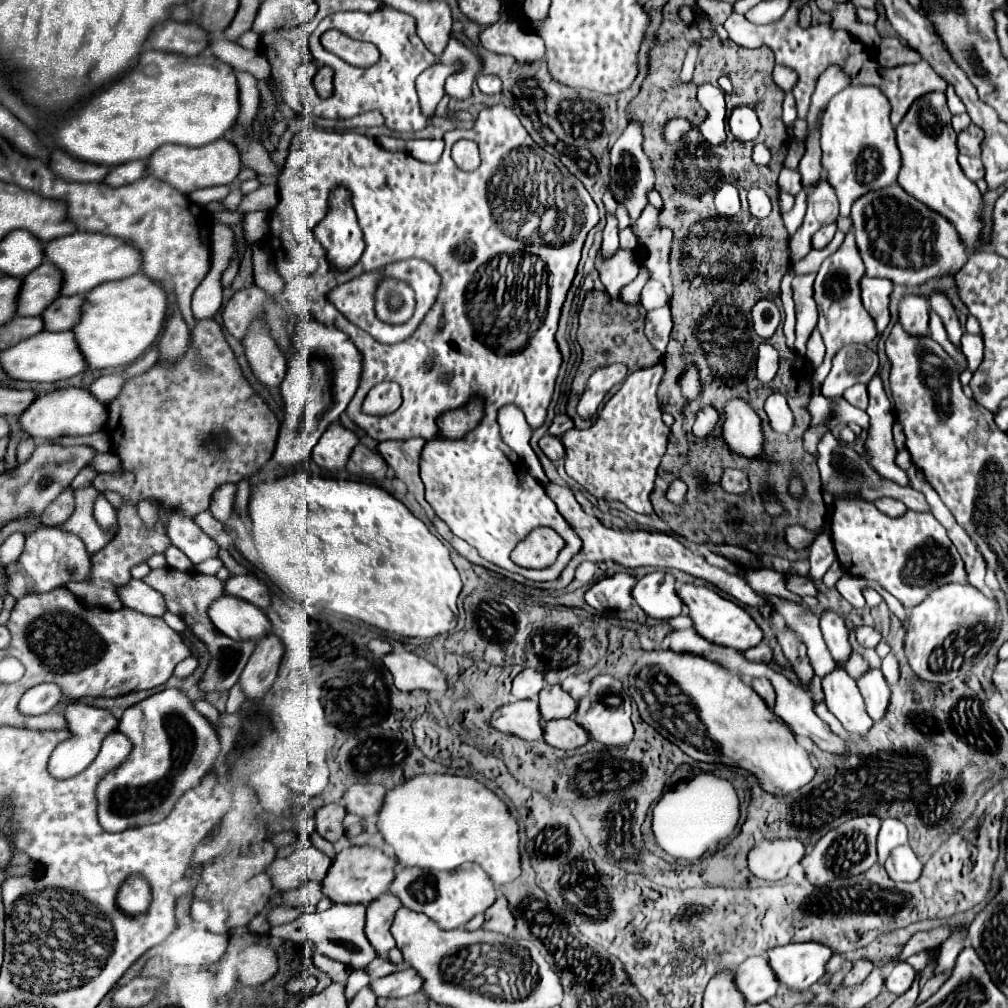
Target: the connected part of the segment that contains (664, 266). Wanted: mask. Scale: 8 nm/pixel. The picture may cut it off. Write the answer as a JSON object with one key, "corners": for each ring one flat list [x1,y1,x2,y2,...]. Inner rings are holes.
{"corners":[[656,204,646,206,640,214,640,220,632,226,632,230,639,242,649,249,645,265,652,274,652,278,662,280,668,290,668,296,672,296,672,282,670,282,670,268,668,268,672,230,660,230,658,214,660,214,660,208]]}

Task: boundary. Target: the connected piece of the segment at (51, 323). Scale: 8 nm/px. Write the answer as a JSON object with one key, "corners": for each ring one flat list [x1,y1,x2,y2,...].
{"corners":[[60,296,42,314,46,330,50,330,50,332,72,330,80,320,82,306,84,306,84,296]]}

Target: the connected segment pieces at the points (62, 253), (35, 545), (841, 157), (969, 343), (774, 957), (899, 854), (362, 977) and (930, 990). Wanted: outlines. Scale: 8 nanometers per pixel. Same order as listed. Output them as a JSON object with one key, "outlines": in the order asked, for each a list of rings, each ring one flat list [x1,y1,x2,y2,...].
{"outlines":[[[74,232,66,238,58,238,46,244,46,260,56,262,64,270,64,292,62,294,88,294,102,282,122,280,138,274,142,264,142,254,128,240,100,234,100,232]],[[40,526,36,532,26,536,26,548,18,562,6,566,6,588,8,594,12,594,16,600,30,592,50,592,56,586,64,586,70,580,72,582,86,582,90,578,92,562,90,554,84,546,84,542,68,532]],[[848,86,828,102,826,114,822,118,822,152,822,166,840,200,840,216,850,214,850,206,856,198,860,198,860,194,866,194,868,190,880,190,896,182,896,174,900,170,900,152,896,150,896,134,890,122,890,102,884,98,880,88]],[[964,334,960,344,962,344,962,350,964,350,966,358,968,358,968,370,976,372,980,362,982,362,982,356,984,356,982,338,980,336,972,336,972,334]],[[804,942,768,950,768,960,782,984,788,984,794,990,806,990,824,976,832,954,834,952,824,944]],[[909,845,895,848,885,863,885,869,896,882,913,882,922,874,922,862]],[[354,970,354,972,350,974,348,986,346,986,346,996,348,996,348,1000,352,1000,352,998,356,996,356,992,358,992,360,988,368,986,368,984,370,984,370,976,364,974,364,970]],[[948,972,946,974,940,974,940,976,932,976,924,986,922,986,922,990,920,990,920,994,918,994,918,1000,916,1000,916,1004,920,1004,920,1002,924,1002,928,996,932,996,940,986,942,986,942,982,948,978]]]}

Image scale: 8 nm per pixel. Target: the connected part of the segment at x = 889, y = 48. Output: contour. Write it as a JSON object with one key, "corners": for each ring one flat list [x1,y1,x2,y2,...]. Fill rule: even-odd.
{"corners":[[882,38,880,46,876,48,876,60,884,68,894,68,900,64,914,64,920,62,920,54,916,50,908,50,908,46,900,44,896,38]]}

